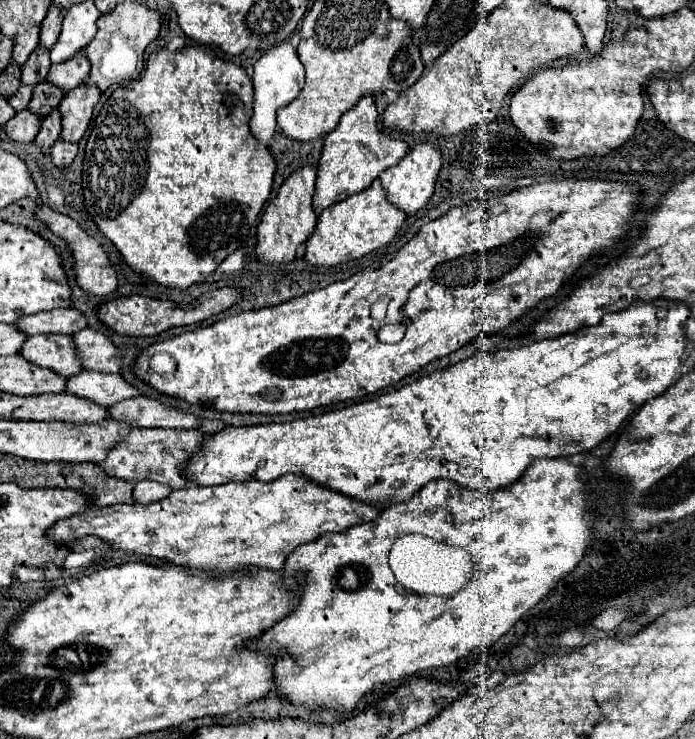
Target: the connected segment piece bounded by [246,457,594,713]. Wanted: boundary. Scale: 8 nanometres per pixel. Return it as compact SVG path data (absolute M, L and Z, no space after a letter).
M564 457L536 459L522 479L498 491L472 491L448 479L444 483L428 483L426 487L422 487L418 495L412 495L412 499L382 509L374 521L360 523L344 533L322 535L314 543L296 547L292 555L286 557L282 569L284 577L304 575L300 603L280 623L274 623L258 637L246 641L248 649L276 657L272 691L280 699L306 707L308 711L328 707L338 713L350 713L358 707L360 699L378 685L388 685L422 669L450 665L476 647L496 643L558 579L562 579L562 575L578 565L592 539L592 495L586 489L580 467L574 467Z

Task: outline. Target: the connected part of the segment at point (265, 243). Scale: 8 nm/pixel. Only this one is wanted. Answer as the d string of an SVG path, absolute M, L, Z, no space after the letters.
M302 167L302 171L296 171L290 175L290 179L284 181L278 195L268 203L268 207L262 213L260 225L256 229L256 259L264 265L272 263L290 263L296 255L296 249L300 243L312 235L316 227L316 213L312 207L312 195L316 185L316 167Z

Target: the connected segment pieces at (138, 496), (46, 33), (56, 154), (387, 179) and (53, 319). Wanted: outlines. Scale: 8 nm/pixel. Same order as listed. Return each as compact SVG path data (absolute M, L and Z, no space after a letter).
M138 481L134 487L134 499L136 503L156 503L170 495L170 487L154 481Z
M52 5L46 19L42 21L42 31L40 31L40 45L44 49L50 51L50 47L54 47L58 35L60 35L60 25L62 25L62 19L64 19L64 13Z
M58 139L52 149L50 149L50 157L52 157L52 163L62 169L62 167L68 167L72 165L74 157L76 157L76 151L78 151L78 145L76 143L66 143L62 139Z
M432 143L416 145L410 153L406 153L406 157L398 165L390 167L386 173L380 175L380 183L386 191L386 199L392 205L396 205L400 211L404 211L406 215L416 213L432 197L434 183L436 183L440 167L442 167L442 155L440 155L440 149L436 145L432 145Z
M68 307L68 309L52 309L52 311L26 315L18 319L18 323L14 325L26 335L38 335L38 333L72 335L86 327L86 319L78 309Z

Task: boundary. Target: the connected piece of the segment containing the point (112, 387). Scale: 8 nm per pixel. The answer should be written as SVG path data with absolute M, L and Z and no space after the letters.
M80 371L78 375L70 375L64 393L88 399L102 407L110 407L118 401L140 395L140 391L126 383L118 373L102 375L100 371Z

